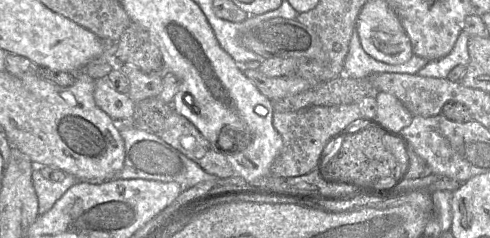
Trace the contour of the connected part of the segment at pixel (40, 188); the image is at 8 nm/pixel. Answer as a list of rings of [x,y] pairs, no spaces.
[[[38,168],[31,173],[32,184],[38,200],[38,215],[46,213],[55,202],[79,179],[66,174],[61,181],[50,181],[42,177]]]

